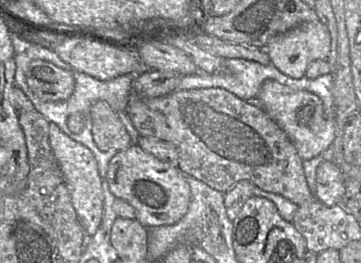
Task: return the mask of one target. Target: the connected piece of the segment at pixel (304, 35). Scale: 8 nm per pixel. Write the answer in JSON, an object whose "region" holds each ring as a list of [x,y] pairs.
{"region":[[[315,20],[275,36],[265,46],[265,51],[279,71],[300,79],[311,62],[327,59],[330,46],[328,28],[320,20]]]}

